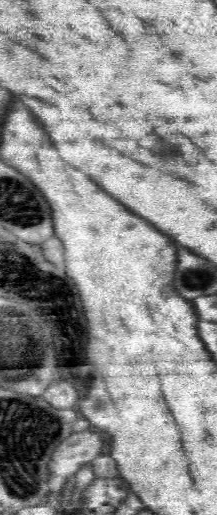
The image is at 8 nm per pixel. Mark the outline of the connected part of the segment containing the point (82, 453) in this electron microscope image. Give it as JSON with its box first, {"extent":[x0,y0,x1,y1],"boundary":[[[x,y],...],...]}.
{"extent":[48,429,105,479],"boundary":[[[95,429],[73,432],[54,451],[48,467],[49,475],[72,479],[83,465],[91,463],[103,453],[103,445],[105,443]]]}

